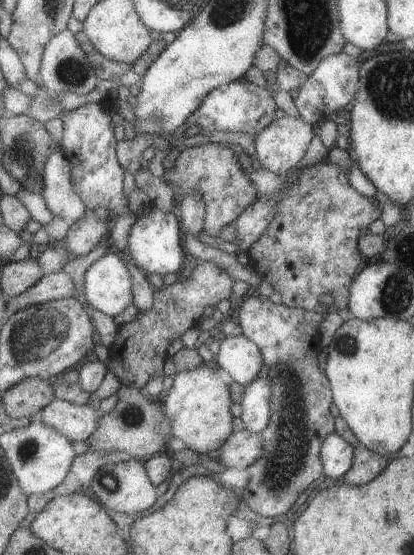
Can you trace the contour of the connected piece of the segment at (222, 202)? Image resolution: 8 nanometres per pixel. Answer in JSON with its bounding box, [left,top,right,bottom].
[164,142,258,237]

